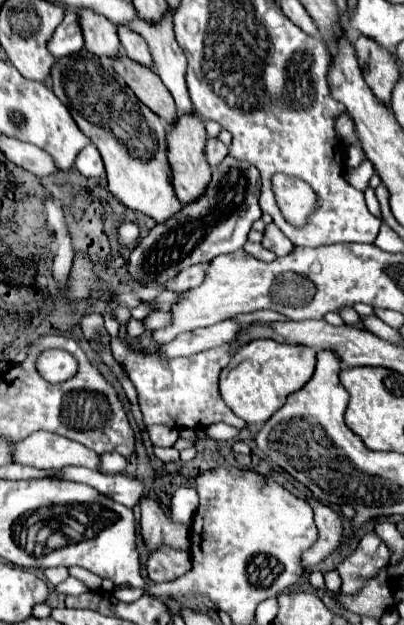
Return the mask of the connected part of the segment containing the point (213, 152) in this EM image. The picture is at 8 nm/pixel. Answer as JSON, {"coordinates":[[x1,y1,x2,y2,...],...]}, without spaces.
{"coordinates":[[208,139,204,153,206,153,208,165,214,167,214,165,218,165,218,163,228,155,228,147,226,147,224,143,220,143,218,139]]}

